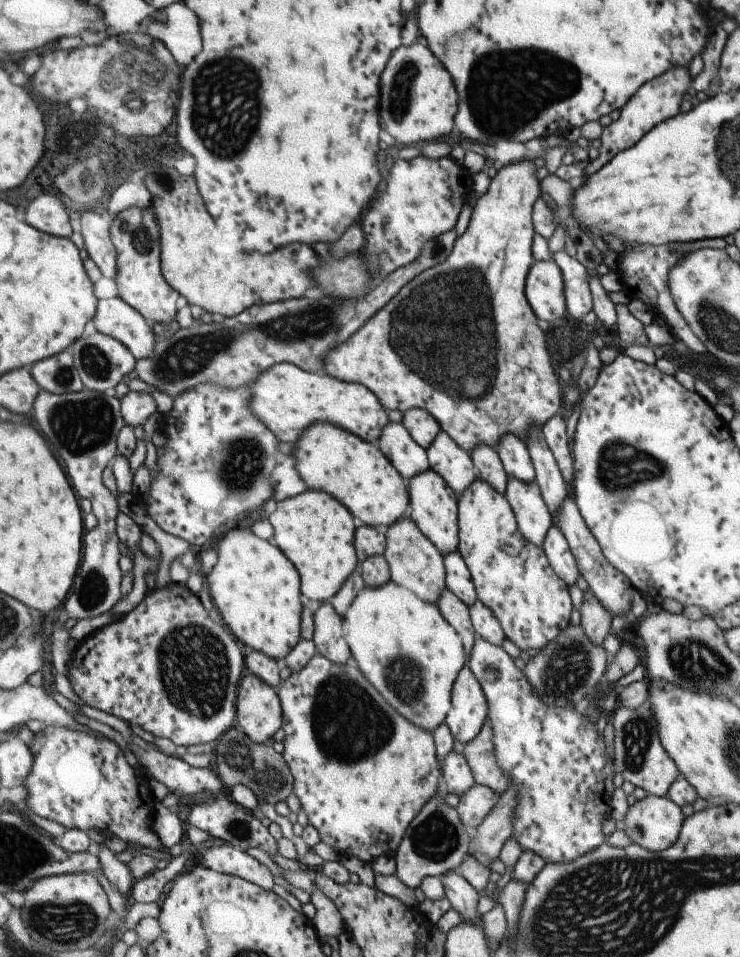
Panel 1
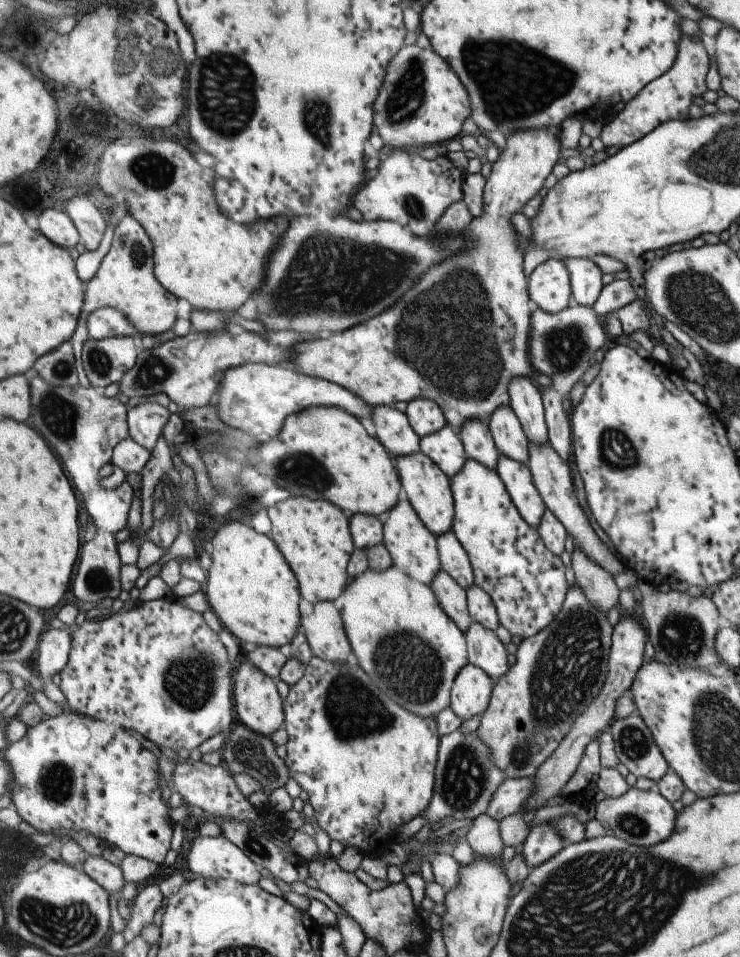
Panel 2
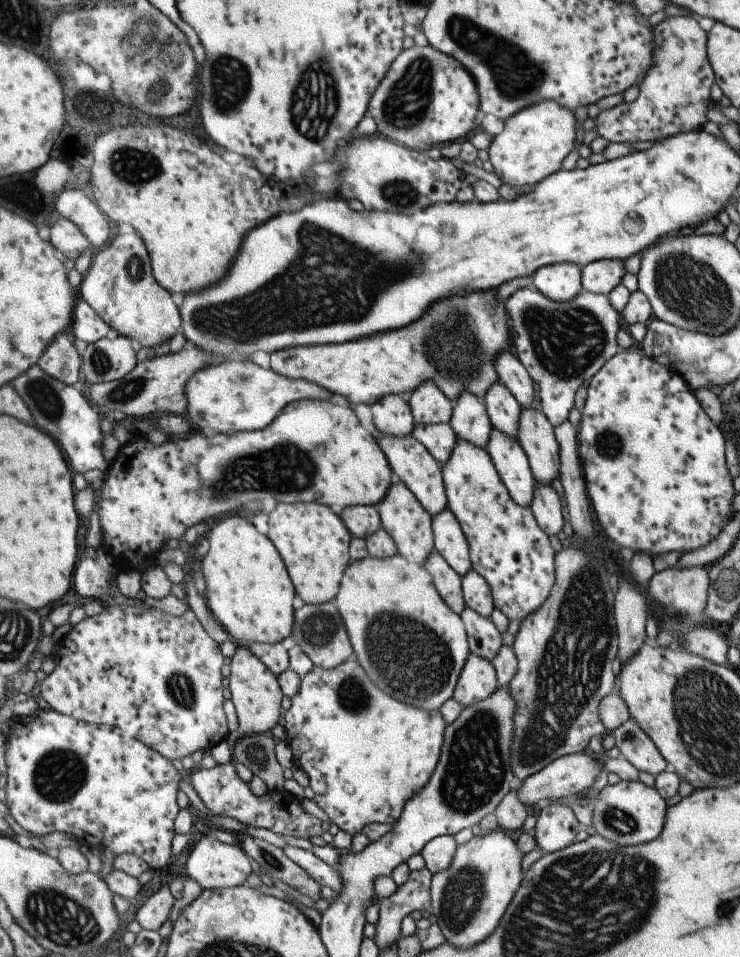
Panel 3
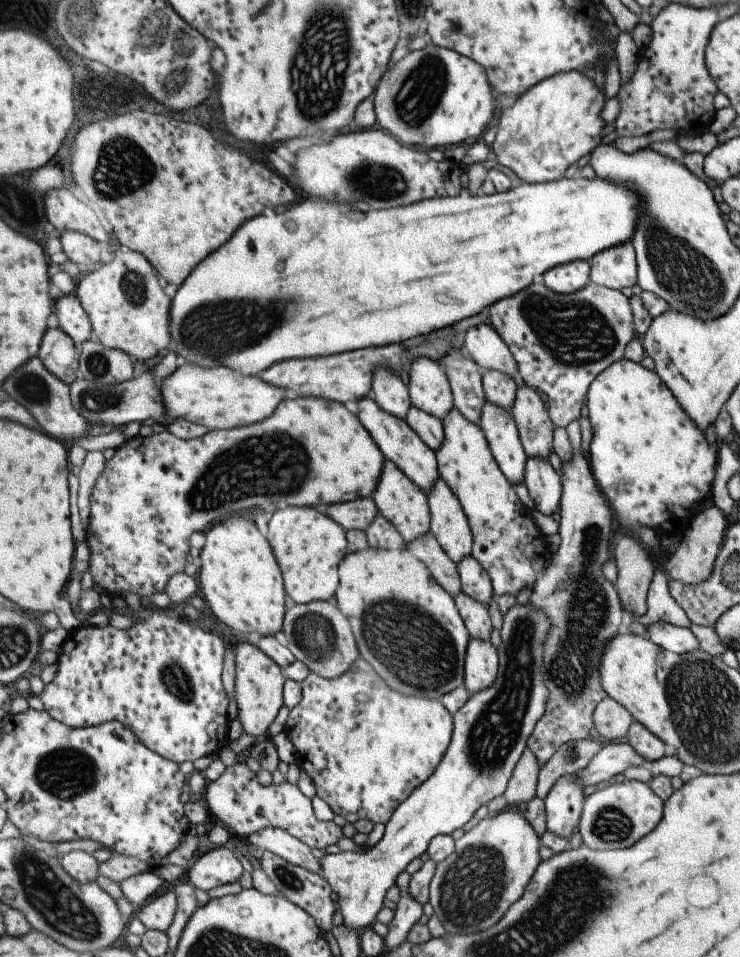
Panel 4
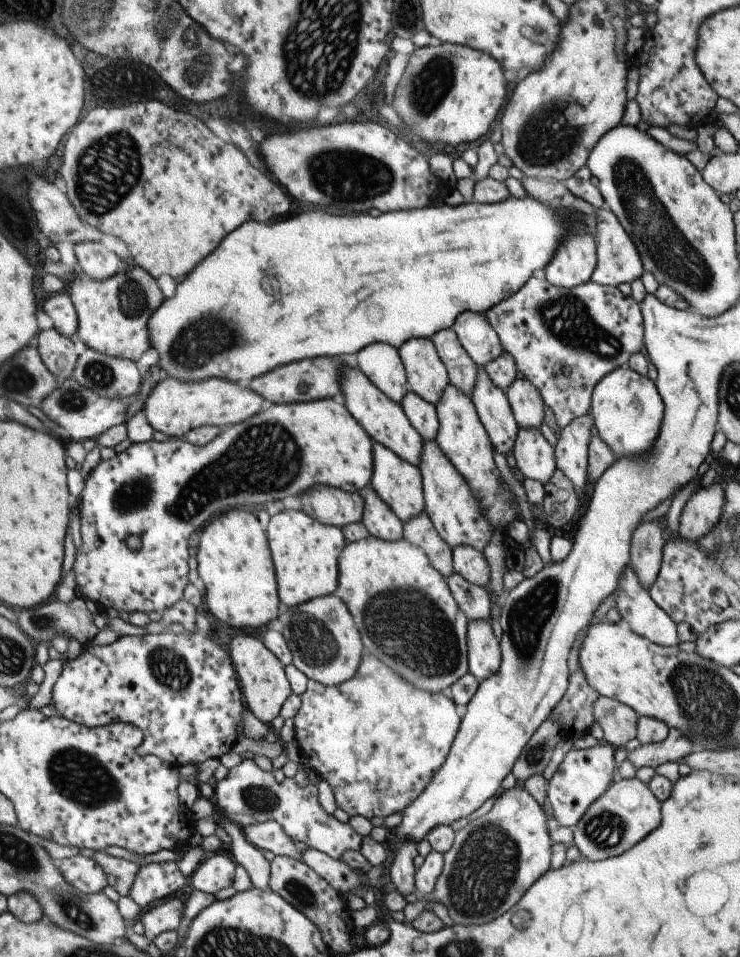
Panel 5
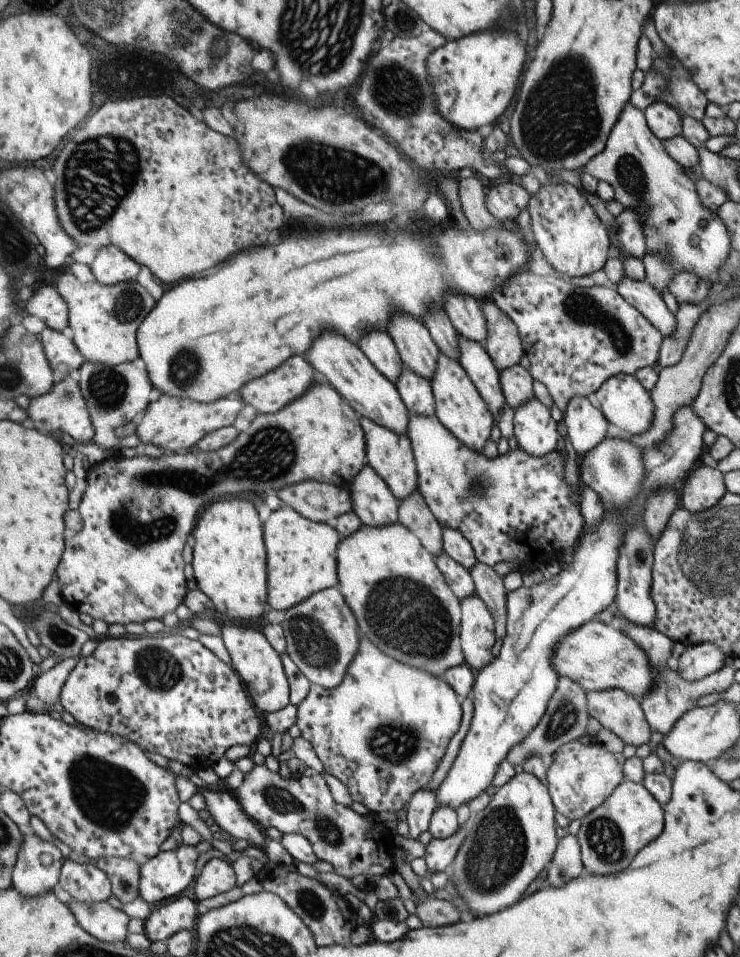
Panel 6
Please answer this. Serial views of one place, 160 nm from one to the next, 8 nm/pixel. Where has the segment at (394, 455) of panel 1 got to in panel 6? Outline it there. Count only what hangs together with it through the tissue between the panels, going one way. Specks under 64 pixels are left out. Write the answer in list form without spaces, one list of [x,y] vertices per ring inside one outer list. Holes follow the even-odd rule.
[[[375,330],[369,332],[369,336],[363,336],[361,348],[365,350],[367,358],[375,364],[377,370],[387,376],[393,384],[397,384],[402,363],[393,338],[385,330]]]

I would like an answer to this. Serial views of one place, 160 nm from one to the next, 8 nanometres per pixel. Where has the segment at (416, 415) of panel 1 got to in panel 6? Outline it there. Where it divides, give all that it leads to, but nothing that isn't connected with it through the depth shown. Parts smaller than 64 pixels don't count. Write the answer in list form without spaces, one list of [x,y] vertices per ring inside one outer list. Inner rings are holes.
[[[397,310],[389,322],[389,335],[397,346],[402,366],[425,380],[431,380],[440,352],[427,327],[411,314]]]

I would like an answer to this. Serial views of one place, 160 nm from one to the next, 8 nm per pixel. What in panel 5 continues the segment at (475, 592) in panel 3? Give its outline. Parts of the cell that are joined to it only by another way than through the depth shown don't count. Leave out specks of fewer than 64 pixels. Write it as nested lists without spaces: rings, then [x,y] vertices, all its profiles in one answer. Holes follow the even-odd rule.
[[[457,545],[452,548],[452,570],[460,574],[467,582],[485,587],[488,584],[490,569],[481,551],[469,545]]]

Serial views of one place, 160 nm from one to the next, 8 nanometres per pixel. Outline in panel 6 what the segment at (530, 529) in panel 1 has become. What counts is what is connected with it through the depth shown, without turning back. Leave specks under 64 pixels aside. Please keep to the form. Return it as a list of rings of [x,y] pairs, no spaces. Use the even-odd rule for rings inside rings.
[[[457,334],[457,344],[459,344],[460,366],[465,370],[471,384],[479,392],[485,406],[489,408],[491,420],[494,422],[499,411],[505,406],[503,394],[499,387],[498,371],[481,344],[465,340],[461,334]]]

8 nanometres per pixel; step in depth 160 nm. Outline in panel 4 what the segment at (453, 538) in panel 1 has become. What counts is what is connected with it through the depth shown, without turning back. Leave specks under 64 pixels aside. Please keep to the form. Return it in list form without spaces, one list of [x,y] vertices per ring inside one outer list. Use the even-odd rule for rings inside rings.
[[[373,395],[365,397],[363,400],[357,402],[359,412],[357,416],[361,422],[368,427],[372,437],[376,439],[376,443],[380,449],[384,451],[387,459],[395,461],[398,469],[405,474],[409,479],[423,491],[430,491],[435,485],[437,478],[437,469],[439,464],[435,464],[436,454],[431,450],[418,436],[413,432],[412,428],[397,415],[386,411],[373,397]]]

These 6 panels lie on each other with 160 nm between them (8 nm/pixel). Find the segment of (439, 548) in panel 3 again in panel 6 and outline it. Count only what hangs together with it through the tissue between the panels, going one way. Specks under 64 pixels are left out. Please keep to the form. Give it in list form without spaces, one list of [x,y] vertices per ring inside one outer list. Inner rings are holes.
[[[408,412],[407,436],[415,456],[419,476],[417,489],[441,528],[457,530],[471,546],[477,562],[493,567],[497,562],[517,562],[519,574],[540,568],[544,562],[558,561],[559,555],[571,550],[584,532],[578,500],[571,496],[571,486],[563,478],[564,458],[555,449],[543,458],[531,458],[525,450],[513,448],[506,454],[486,458],[465,448],[435,415],[419,416]]]

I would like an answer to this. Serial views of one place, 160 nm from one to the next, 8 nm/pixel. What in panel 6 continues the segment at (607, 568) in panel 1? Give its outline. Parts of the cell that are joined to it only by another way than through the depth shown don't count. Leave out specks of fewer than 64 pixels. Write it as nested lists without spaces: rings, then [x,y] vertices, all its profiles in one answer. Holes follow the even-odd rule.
[[[515,365],[501,370],[498,376],[504,402],[512,410],[517,410],[517,406],[521,408],[529,400],[533,400],[533,382],[527,370]]]

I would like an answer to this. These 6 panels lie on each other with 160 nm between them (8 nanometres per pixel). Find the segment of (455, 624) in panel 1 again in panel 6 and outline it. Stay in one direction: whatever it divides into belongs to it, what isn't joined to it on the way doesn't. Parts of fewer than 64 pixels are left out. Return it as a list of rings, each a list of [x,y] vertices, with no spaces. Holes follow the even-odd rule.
[[[418,490],[398,502],[398,523],[413,532],[419,543],[435,559],[443,550],[443,528],[429,511]]]

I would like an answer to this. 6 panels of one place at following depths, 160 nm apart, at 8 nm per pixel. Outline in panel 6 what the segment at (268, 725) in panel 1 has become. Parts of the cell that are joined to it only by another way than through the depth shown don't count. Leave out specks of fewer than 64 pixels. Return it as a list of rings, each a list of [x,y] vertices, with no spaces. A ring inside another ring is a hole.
[[[231,624],[222,628],[221,636],[230,655],[232,667],[237,670],[242,682],[245,682],[245,686],[248,687],[257,710],[261,710],[263,716],[267,716],[289,706],[291,704],[290,685],[283,659],[269,643],[264,632]]]

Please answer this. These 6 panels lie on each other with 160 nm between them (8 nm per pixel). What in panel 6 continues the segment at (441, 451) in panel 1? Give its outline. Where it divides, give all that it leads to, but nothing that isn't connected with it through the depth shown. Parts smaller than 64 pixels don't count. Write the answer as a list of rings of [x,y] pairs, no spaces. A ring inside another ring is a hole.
[[[402,366],[396,386],[397,394],[407,412],[413,412],[419,416],[434,415],[434,399],[430,380],[425,380],[417,376],[415,372],[411,372],[409,368]]]

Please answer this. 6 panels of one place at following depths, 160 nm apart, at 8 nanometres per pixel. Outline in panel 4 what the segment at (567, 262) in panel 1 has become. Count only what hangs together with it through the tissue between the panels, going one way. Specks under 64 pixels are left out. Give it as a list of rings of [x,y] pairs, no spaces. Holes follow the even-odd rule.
[[[629,241],[597,252],[589,259],[589,263],[589,282],[593,284],[618,291],[636,284],[636,260]]]

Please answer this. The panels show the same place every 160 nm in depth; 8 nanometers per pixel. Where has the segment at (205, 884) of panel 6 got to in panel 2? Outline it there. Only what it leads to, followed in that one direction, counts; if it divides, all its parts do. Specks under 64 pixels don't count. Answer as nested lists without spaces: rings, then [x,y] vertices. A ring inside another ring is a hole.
[[[222,834],[219,837],[199,835],[192,843],[188,855],[188,866],[198,877],[206,879],[233,879],[248,885],[258,884],[262,879],[259,867],[252,861],[249,854]]]

